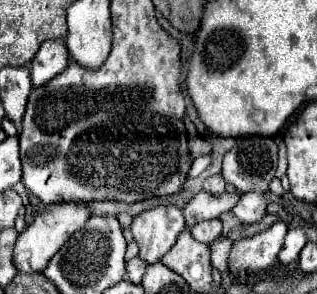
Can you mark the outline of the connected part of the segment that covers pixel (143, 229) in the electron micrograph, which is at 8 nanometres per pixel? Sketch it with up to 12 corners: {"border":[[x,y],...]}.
{"border":[[156,206],[132,220],[138,256],[158,262],[184,228],[182,208]]}

